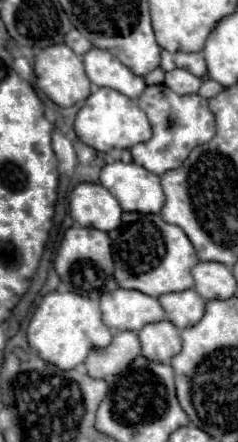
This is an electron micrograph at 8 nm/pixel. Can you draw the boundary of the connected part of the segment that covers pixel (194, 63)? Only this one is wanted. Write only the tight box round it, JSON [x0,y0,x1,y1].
[173,52,207,78]

